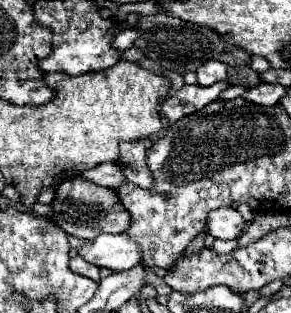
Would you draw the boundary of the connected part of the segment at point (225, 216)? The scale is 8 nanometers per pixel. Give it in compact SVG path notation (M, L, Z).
M216 208L208 214L206 228L218 240L234 240L244 228L244 218L236 208Z

